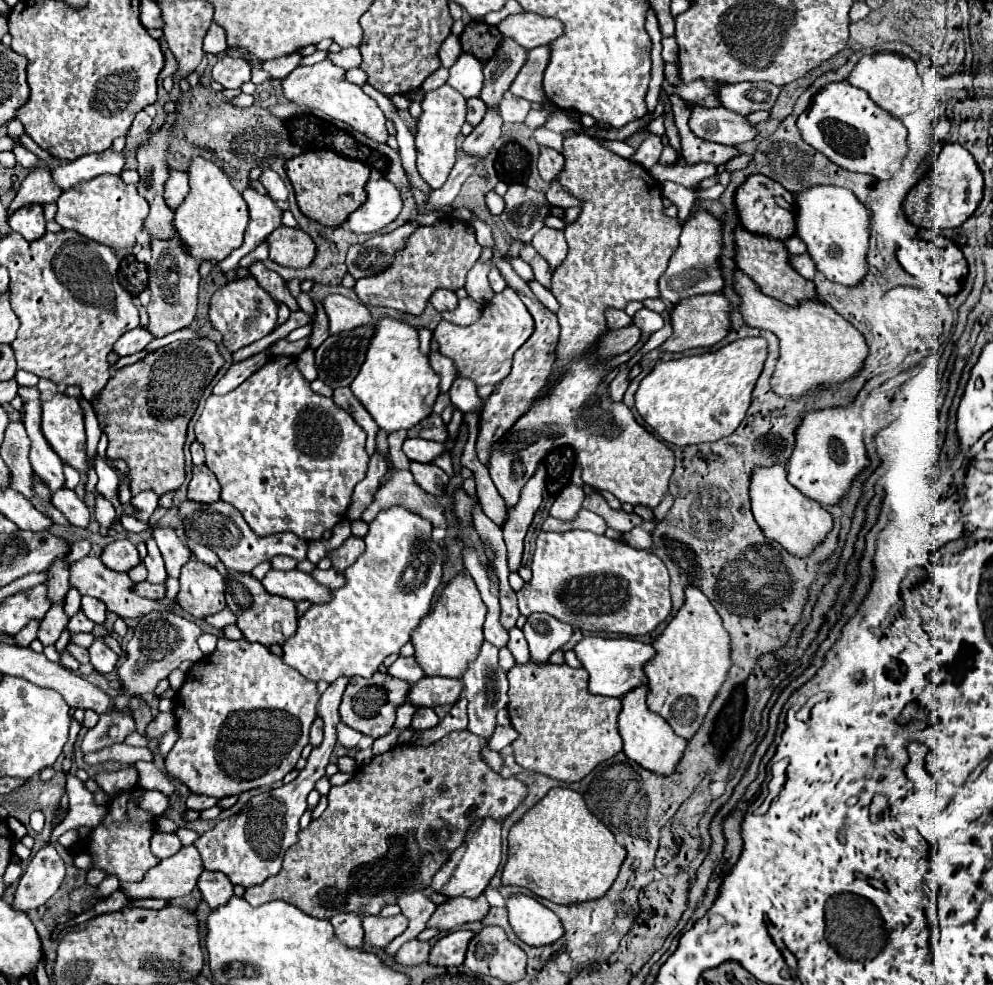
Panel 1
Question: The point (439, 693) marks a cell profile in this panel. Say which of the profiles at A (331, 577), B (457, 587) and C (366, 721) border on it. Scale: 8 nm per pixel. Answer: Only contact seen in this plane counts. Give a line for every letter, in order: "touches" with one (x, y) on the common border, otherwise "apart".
A: apart
B: touches (443, 676)
C: touches (408, 692)

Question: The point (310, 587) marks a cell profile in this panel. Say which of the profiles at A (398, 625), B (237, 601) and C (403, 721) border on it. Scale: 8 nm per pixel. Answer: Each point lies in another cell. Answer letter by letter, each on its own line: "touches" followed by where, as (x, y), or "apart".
A: touches (325, 602)
B: touches (276, 594)
C: apart

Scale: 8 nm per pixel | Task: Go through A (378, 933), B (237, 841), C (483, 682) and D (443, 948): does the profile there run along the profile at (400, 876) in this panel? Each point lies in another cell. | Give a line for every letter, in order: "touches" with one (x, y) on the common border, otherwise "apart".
A: touches (371, 914)
B: touches (281, 864)
C: touches (477, 735)
D: apart

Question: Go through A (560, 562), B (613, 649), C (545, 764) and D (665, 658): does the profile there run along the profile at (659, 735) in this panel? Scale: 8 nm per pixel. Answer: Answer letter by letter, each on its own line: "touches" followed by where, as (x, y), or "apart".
A: apart
B: touches (633, 690)
C: touches (617, 725)
D: touches (662, 717)

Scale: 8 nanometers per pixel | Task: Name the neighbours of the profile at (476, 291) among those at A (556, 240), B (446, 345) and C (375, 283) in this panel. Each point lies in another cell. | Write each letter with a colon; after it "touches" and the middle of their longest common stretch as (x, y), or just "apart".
A: apart
B: touches (489, 300)
C: touches (468, 273)

